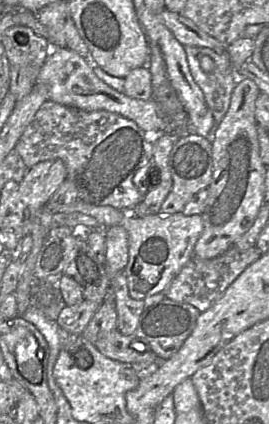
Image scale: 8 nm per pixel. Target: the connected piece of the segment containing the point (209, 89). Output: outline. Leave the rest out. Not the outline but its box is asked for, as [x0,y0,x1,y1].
[186,45,236,141]

